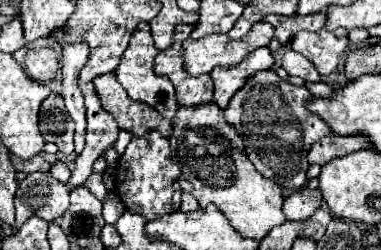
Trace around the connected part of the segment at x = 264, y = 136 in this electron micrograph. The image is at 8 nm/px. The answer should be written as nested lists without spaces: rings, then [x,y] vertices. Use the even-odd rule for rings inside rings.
[[[264,70],[252,76],[224,110],[226,120],[240,132],[250,162],[264,178],[274,180],[282,188],[302,188],[306,184],[306,154],[314,142],[330,134],[330,126],[306,108],[310,98],[308,88],[282,80],[274,70]],[[278,126],[288,126],[290,130],[276,130]]]

